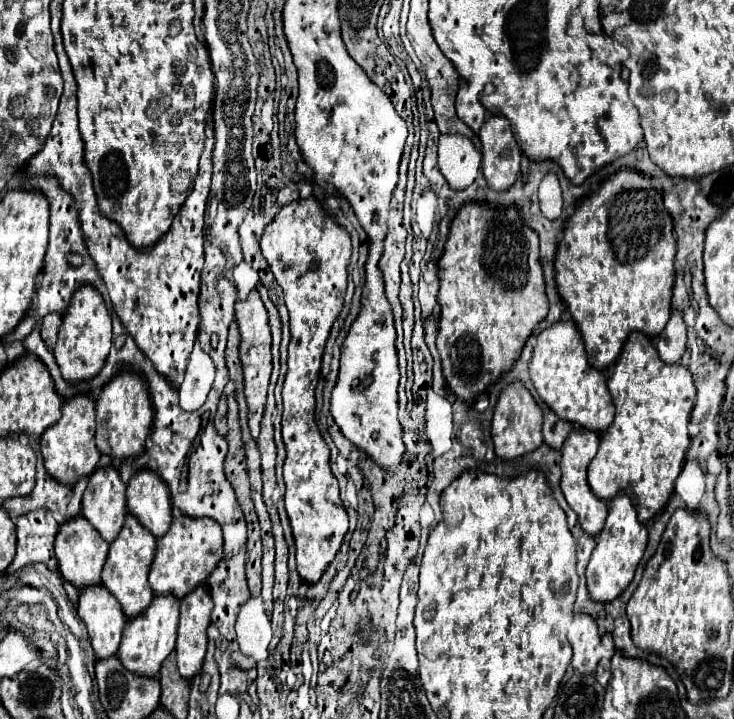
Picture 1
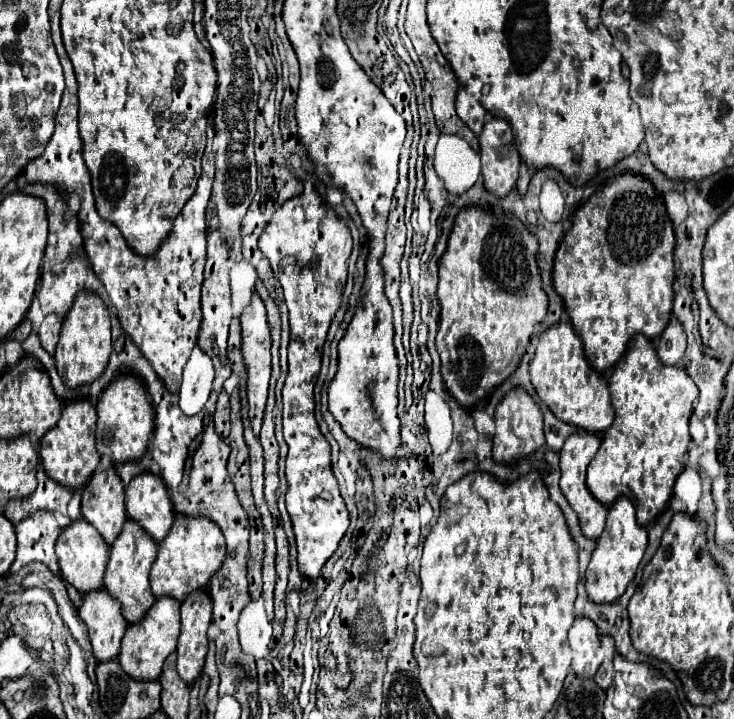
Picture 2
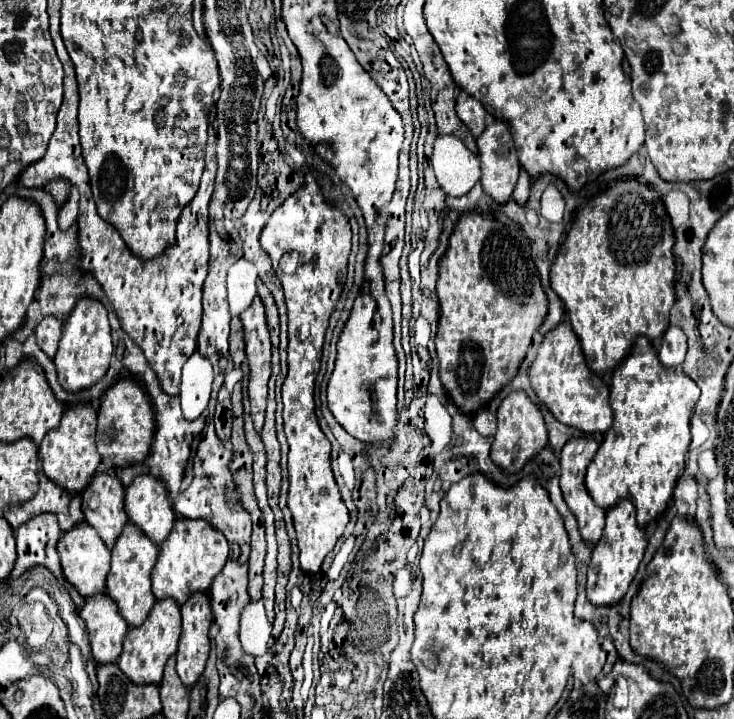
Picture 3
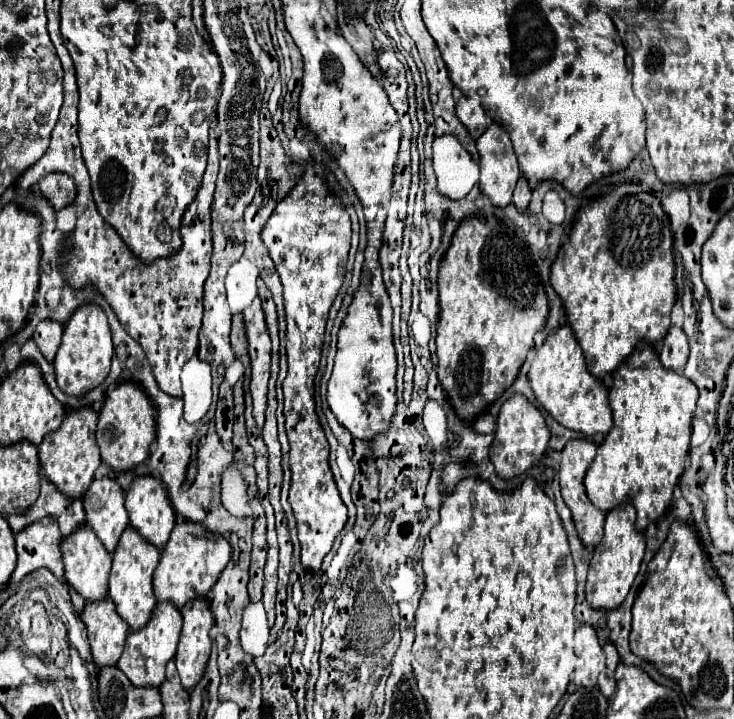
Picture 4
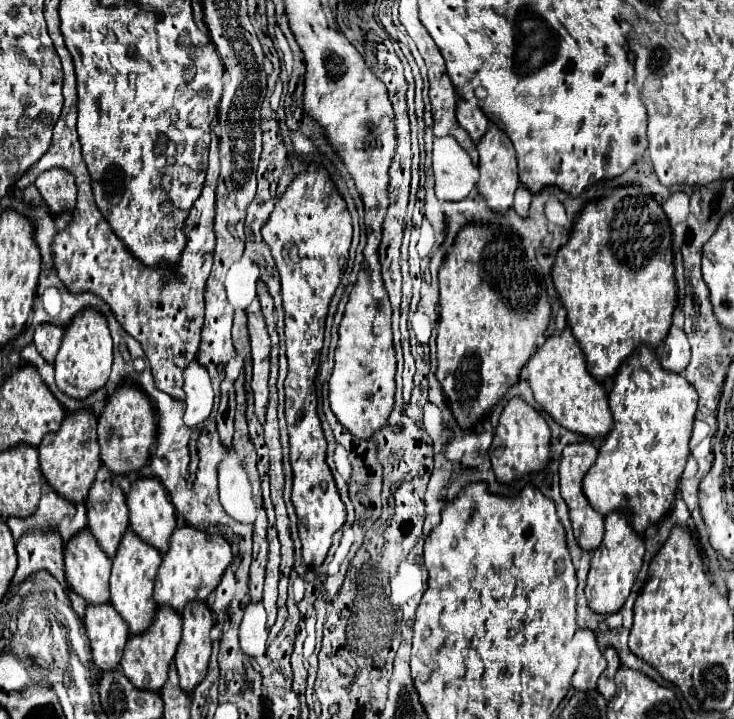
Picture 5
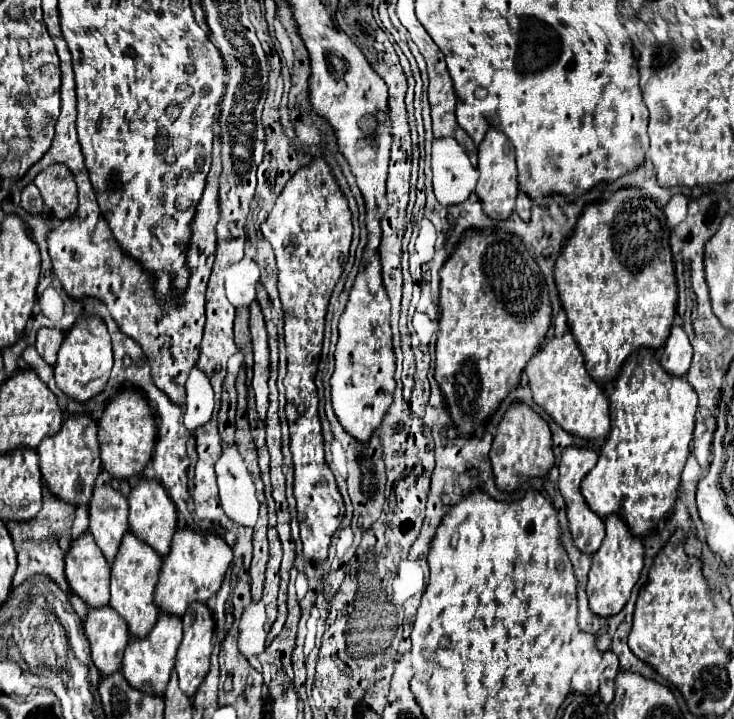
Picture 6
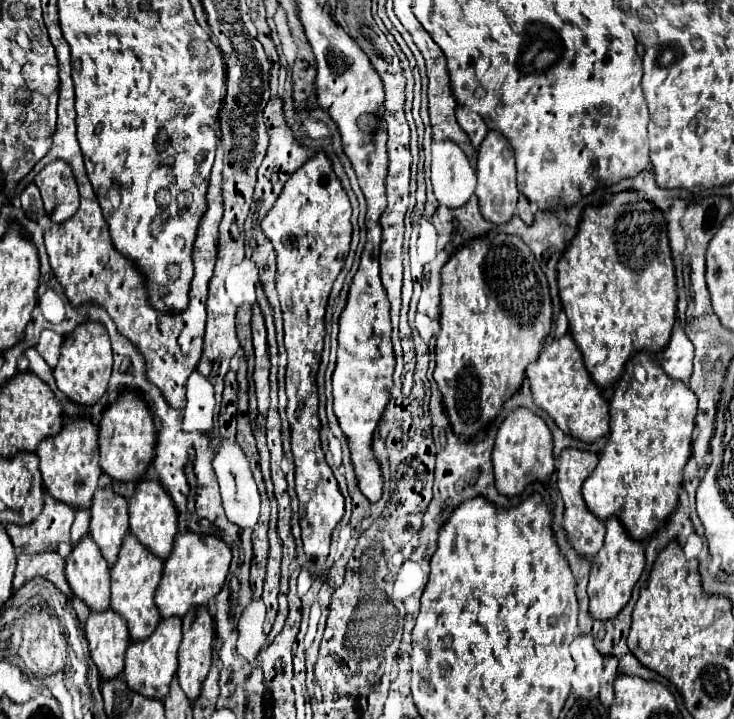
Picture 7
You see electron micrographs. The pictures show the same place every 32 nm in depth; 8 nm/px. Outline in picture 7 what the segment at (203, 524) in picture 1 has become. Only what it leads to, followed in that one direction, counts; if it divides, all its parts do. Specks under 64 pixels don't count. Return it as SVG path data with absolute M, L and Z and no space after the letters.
M190 530L178 532L174 538L172 554L164 560L162 580L156 588L154 602L160 610L160 616L182 618L188 612L188 608L196 604L208 604L208 600L214 598L224 586L230 560L232 560L232 550L218 536L198 536Z

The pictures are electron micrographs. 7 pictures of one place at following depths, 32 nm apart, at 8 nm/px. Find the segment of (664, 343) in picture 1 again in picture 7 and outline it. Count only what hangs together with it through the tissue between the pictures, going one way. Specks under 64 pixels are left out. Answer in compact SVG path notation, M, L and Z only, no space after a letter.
M674 328L666 348L662 350L660 366L664 368L664 372L668 376L688 382L688 378L692 374L692 358L694 358L692 342L688 340L688 336L684 334L682 328Z

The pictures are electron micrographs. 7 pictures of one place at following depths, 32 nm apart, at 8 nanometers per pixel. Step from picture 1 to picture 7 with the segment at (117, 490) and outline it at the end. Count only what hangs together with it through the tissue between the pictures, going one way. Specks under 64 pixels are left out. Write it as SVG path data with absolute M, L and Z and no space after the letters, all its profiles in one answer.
M98 488L90 506L90 532L102 556L112 566L116 562L124 534L128 532L128 500L112 488Z

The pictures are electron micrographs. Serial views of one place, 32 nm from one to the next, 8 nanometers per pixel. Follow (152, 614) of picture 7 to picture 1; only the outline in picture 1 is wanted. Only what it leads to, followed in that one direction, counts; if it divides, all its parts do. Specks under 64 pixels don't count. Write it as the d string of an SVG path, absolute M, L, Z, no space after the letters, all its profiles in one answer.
M126 514L124 528L116 536L116 540L110 544L108 560L102 570L102 584L110 588L110 592L120 602L126 618L132 618L140 614L154 598L154 592L148 584L148 568L152 564L152 556L156 550L156 538L152 532L148 532L132 514Z

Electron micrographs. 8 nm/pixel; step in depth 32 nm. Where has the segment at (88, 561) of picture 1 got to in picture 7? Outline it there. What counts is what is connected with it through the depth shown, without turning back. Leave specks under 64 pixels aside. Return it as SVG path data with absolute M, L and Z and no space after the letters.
M84 536L74 544L66 558L66 580L90 610L104 610L110 604L110 566L100 554L92 536Z

